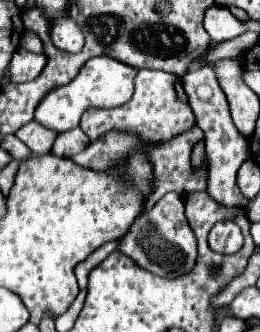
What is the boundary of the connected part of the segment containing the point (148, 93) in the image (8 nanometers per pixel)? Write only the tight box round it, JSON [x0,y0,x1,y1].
[82,70,194,144]

